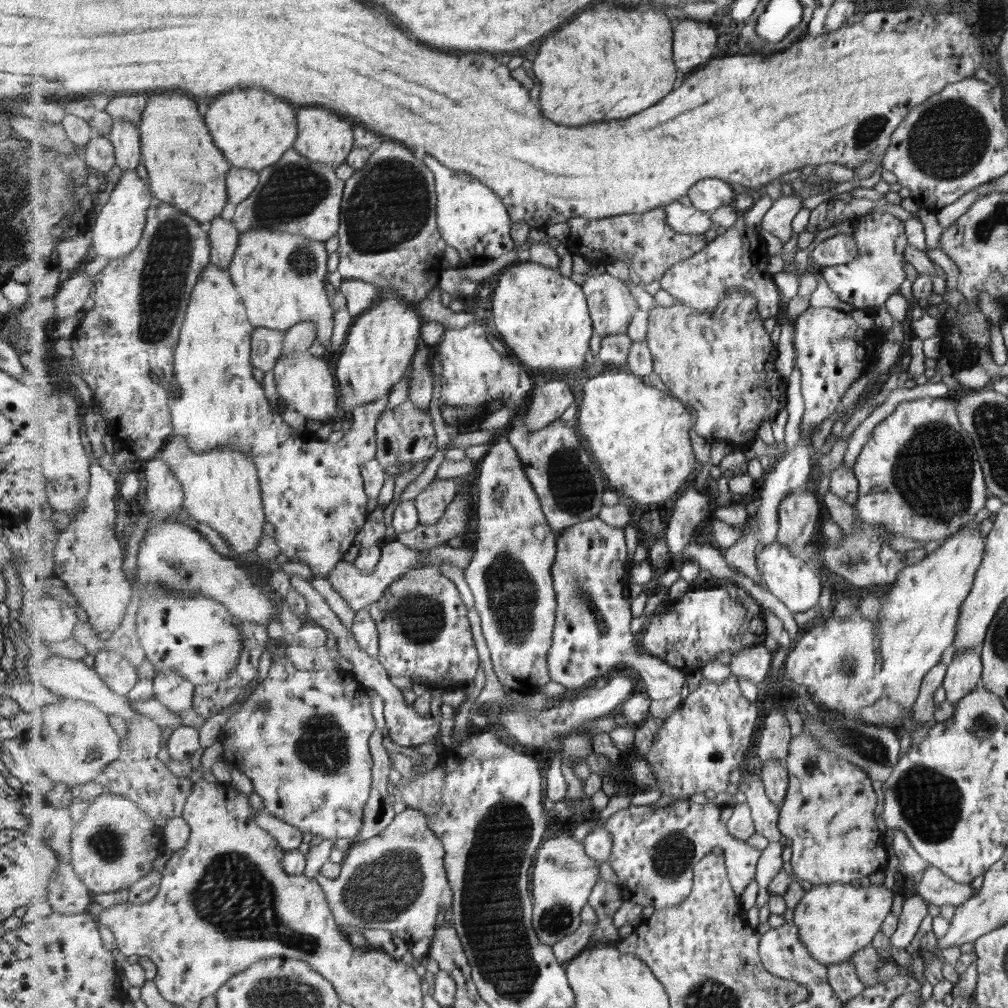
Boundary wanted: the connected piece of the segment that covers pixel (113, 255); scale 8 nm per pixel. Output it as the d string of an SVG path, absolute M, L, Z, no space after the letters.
M126 170L109 200L100 210L99 218L91 227L93 242L92 255L107 257L109 260L123 258L133 252L142 241L150 207L156 202L149 179L143 180L137 170Z

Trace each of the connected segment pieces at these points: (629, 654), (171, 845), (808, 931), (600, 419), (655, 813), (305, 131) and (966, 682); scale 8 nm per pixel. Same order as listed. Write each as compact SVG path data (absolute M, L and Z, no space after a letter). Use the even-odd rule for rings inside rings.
M599 517L570 526L559 534L558 553L552 566L554 588L558 595L558 612L554 641L548 654L550 675L553 681L567 688L581 688L587 686L591 680L625 664L637 670L646 684L646 692L653 700L667 700L675 694L681 694L687 682L687 672L645 652L640 635L631 632L634 614L632 603L625 598L625 588L629 588L632 577L627 556L629 550L623 527L610 525Z
M175 817L166 824L165 828L163 828L163 832L164 852L163 855L159 856L157 861L153 863L153 871L162 871L167 867L167 862L173 858L175 853L187 847L187 843L189 843L190 839L191 828L189 827L189 824L187 824L185 818Z
M873 874L873 876L869 878L869 880L871 880L871 884L868 887L859 886L857 883L842 882L834 882L826 885L816 885L812 887L808 886L804 899L800 902L800 905L795 908L793 924L795 924L797 928L799 928L799 936L802 936L802 941L805 943L805 946L811 951L811 954L820 963L829 966L833 963L839 964L849 960L849 958L853 956L853 954L857 953L858 950L861 950L862 948L865 948L867 945L870 945L871 942L873 942L873 938L876 938L875 935L878 934L879 930L881 930L883 920L885 920L885 918L887 918L887 915L889 915L889 908L892 908L891 892L889 892L889 889L887 887L884 887L883 885L875 885L875 874Z
M604 371L589 379L584 384L583 392L577 429L609 484L639 504L657 504L679 494L681 486L687 484L697 464L691 442L691 426L696 421L683 401L659 391L659 388L647 386L645 378L632 373Z
M683 801L675 806L629 806L608 818L605 828L614 834L611 868L619 878L624 900L655 909L673 908L686 900L693 888L693 868L713 848L722 848L733 892L740 896L754 881L762 851L735 838L722 820L723 807L712 802Z
M309 108L299 112L299 138L294 148L313 162L324 162L337 168L346 162L355 148L353 126L341 114L323 108Z
M980 647L966 648L951 653L946 674L942 680L945 700L955 706L968 692L979 683L982 664L980 661Z

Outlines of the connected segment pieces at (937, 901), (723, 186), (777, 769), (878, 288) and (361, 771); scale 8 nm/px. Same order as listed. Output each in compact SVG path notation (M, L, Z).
M926 867L920 872L918 881L915 884L915 892L928 904L940 906L942 904L952 904L957 906L964 903L971 893L976 891L976 883L957 883L946 874Z
M707 178L692 186L688 196L695 208L712 213L722 206L733 204L737 193L733 192L729 182L720 178Z
M770 758L762 765L760 776L767 796L781 809L790 786L788 768L780 758Z
M869 212L856 222L858 227L853 235L858 241L859 256L844 265L820 268L820 273L841 302L851 304L857 310L871 312L884 304L905 280L903 262L908 246L907 236L902 221L890 213Z
M277 660L270 663L269 667L266 678L257 684L253 693L240 707L240 710L231 715L222 727L218 739L223 744L223 758L251 780L254 785L253 797L272 816L301 829L303 833L311 833L315 836L321 836L323 839L352 838L357 840L361 829L363 829L365 806L371 795L371 783L373 783L374 776L374 755L370 749L370 738L377 730L377 722L373 718L373 708L371 708L371 698L367 696L367 688L358 681L353 671L339 668L299 670L291 660Z

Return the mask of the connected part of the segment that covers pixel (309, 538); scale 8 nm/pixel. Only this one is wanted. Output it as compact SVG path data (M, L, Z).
M215 263L207 265L191 296L176 351L175 376L179 395L170 397L175 427L173 436L185 438L193 452L233 448L249 453L259 469L266 519L274 525L280 552L290 562L306 564L314 575L326 576L345 558L370 515L367 510L370 496L366 491L362 464L369 460L369 456L376 457L378 453L376 426L386 411L389 398L384 396L353 410L350 416L354 427L336 439L321 441L311 435L294 433L282 422L281 413L273 412L263 386L253 376L251 335L256 328L267 326L253 324L249 306L243 300L243 290L239 290L239 282L235 282L231 274L231 264L227 269Z

